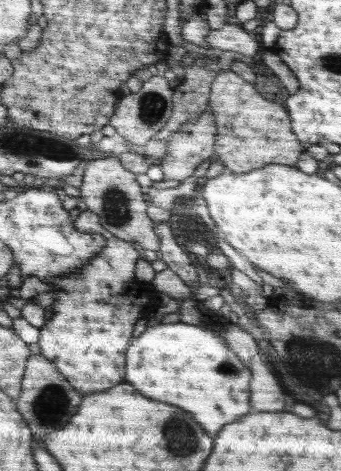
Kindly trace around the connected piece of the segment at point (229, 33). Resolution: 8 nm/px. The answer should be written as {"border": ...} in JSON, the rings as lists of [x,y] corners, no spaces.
{"border":[[[228,16],[226,21],[227,23],[221,29],[211,30],[206,36],[206,43],[210,48],[232,50],[245,56],[255,56],[260,46],[255,37],[251,37],[242,27],[229,23]]]}

